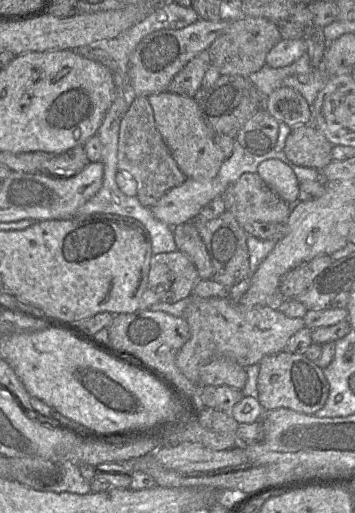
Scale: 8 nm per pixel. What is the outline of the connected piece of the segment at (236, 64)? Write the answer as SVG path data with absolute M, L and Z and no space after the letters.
M262 17L235 18L228 29L224 31L207 49L210 64L215 66L221 75L241 75L248 77L259 71L266 64L266 55L281 40L277 23Z

